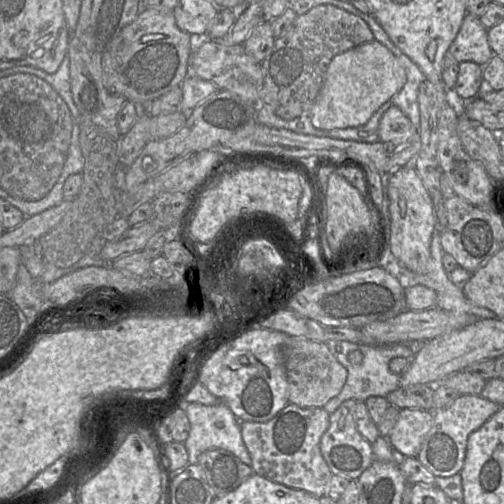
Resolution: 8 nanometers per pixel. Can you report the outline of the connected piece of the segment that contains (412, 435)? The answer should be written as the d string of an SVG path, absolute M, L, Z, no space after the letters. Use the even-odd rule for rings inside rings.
M404 408L388 434L392 448L404 456L417 456L421 445L433 423L433 411Z

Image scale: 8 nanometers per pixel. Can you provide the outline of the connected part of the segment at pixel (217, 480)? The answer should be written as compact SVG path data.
M223 449L204 451L199 456L197 464L205 471L216 497L236 489L254 474L251 465L243 463L234 454Z

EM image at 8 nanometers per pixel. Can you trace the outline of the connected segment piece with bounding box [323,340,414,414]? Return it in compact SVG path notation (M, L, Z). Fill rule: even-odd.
M335 340L325 343L338 362L348 371L346 382L340 393L330 399L323 407L329 414L335 412L343 402L350 399L365 402L371 396L387 397L390 392L400 387L400 375L390 372L390 361L398 357L411 359L414 355L414 345L408 344L379 346Z

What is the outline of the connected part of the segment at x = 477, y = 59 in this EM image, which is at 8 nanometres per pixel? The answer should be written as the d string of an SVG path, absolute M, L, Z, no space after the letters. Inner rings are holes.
M467 13L459 32L449 47L449 53L459 62L474 62L485 66L494 53L489 46L487 28L480 18Z

